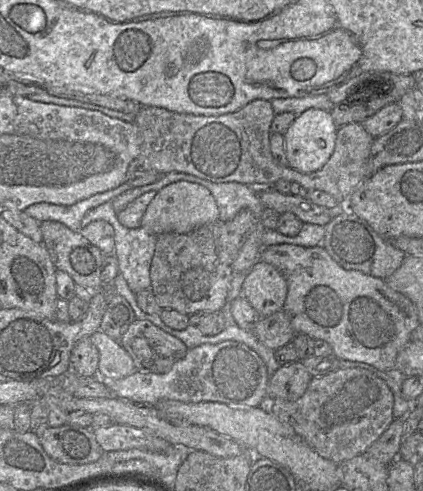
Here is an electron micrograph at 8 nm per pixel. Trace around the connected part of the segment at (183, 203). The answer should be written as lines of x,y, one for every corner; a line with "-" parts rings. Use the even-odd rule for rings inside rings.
177,181
156,193
143,215
141,227
154,235
162,233
185,234
218,220
218,206
207,188
189,181

